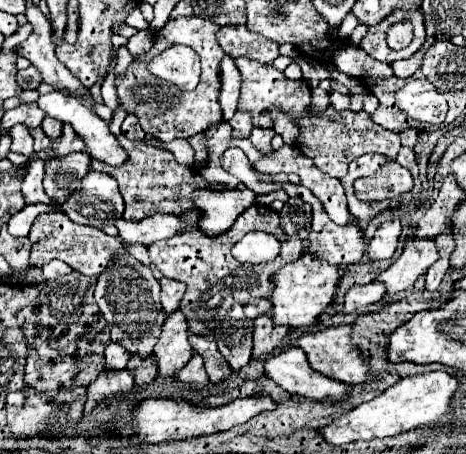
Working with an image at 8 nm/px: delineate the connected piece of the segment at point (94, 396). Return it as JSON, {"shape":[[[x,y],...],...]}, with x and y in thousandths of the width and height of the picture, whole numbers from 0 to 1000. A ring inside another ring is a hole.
{"shape":[[[223,813],[206,839],[197,839],[185,857],[189,857],[189,879],[180,892],[180,910],[189,914],[210,883],[227,879],[232,870],[249,870],[249,866],[275,866],[288,852],[288,830],[275,813],[262,817],[245,817],[245,813]]]}

